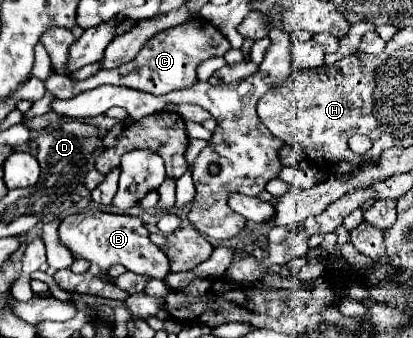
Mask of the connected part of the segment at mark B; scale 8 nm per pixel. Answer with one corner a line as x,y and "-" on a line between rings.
95,209
67,215
59,225
59,241
71,251
75,261
83,259
89,263
89,269
85,273
73,273
71,267
55,273
53,279
63,291
119,299
126,302
135,317
155,315
162,308
160,299
149,296
145,292
128,295
124,291
119,291
115,283
105,279
113,265
123,265
133,273
151,275
153,279
165,279
165,275
169,273
169,259
157,245
151,243
149,231
141,217
105,213
105,211
95,211

